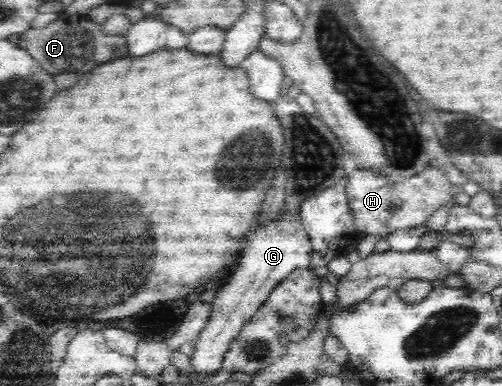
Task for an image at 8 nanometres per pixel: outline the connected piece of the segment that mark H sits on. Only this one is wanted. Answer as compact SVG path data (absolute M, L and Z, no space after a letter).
M428 166L423 172L404 183L390 183L371 171L359 169L353 171L348 176L345 192L354 228L364 239L364 242L358 246L360 258L368 258L375 254L376 244L381 239L386 240L387 236L396 230L424 225L435 210L451 200L451 186L446 172L432 166Z

